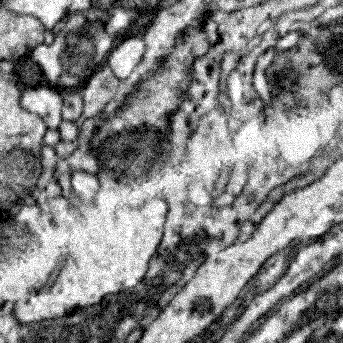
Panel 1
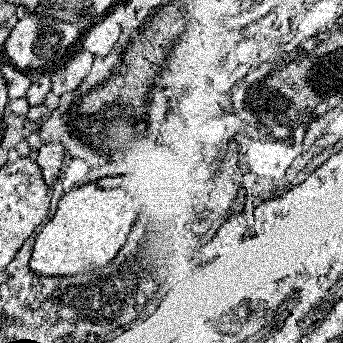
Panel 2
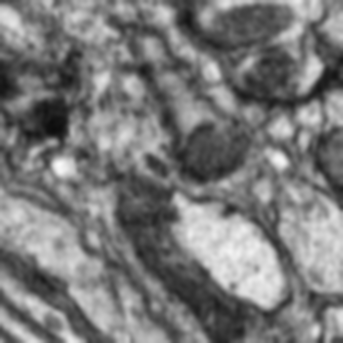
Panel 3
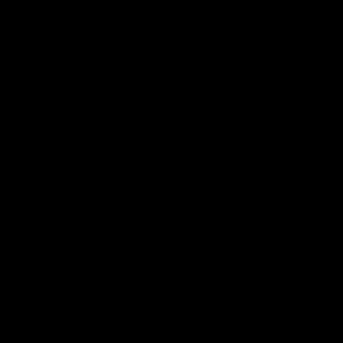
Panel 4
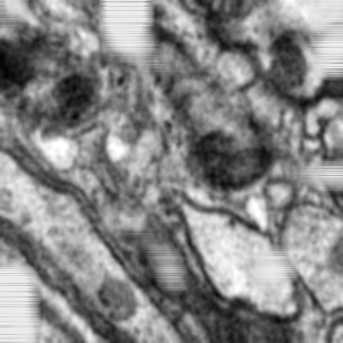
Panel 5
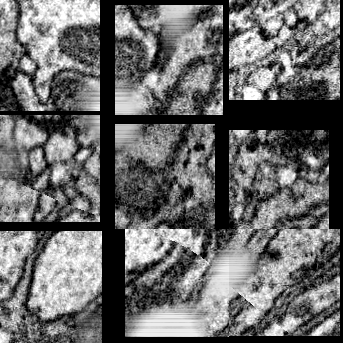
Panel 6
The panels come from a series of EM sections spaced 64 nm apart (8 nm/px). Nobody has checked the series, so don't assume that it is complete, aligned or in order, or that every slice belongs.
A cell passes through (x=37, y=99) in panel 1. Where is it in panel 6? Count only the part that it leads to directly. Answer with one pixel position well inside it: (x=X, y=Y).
(x=27, y=133)

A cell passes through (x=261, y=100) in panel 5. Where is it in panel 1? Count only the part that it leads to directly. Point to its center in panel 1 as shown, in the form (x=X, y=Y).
(x=98, y=92)

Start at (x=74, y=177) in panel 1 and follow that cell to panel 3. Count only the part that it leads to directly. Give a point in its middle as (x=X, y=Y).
(x=263, y=189)

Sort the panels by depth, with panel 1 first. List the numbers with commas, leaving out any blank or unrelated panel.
1, 5, 2, 3, 6

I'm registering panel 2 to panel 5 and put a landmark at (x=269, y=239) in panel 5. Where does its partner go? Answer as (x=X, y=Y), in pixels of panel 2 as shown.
(x=59, y=199)

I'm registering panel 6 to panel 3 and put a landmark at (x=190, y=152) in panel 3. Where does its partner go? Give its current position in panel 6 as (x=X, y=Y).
(x=148, y=185)

